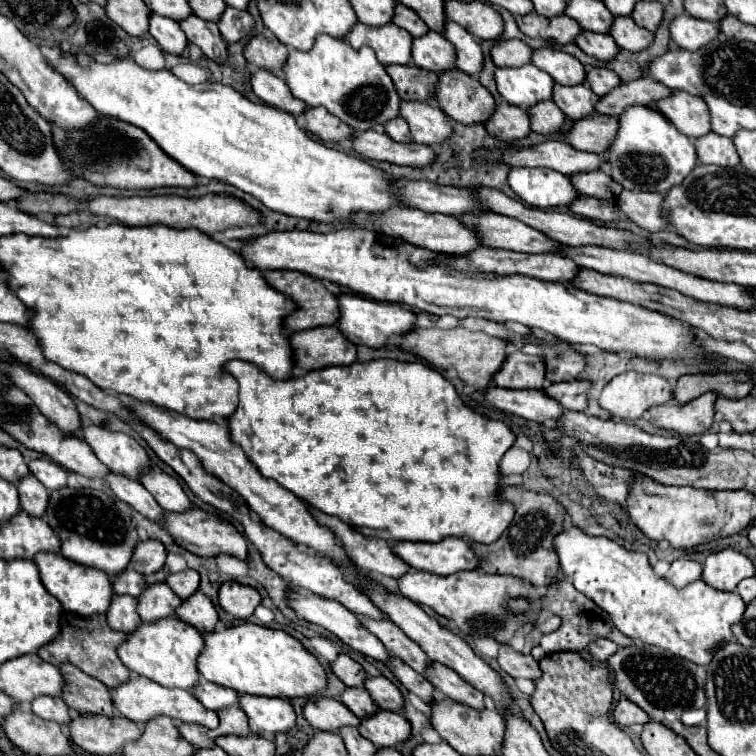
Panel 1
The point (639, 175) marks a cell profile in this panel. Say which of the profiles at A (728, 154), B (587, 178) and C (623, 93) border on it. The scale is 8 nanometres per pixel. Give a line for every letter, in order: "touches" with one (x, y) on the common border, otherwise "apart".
A: touches (696, 151)
B: touches (615, 179)
C: touches (635, 105)

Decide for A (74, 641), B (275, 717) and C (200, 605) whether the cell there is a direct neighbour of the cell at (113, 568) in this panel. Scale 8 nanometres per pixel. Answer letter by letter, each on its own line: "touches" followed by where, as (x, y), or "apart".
A: apart
B: apart
C: apart

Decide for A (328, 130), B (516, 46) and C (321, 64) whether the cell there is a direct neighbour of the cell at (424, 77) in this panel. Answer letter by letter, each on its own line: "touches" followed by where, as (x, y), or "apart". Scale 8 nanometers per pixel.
A: apart
B: apart
C: touches (393, 83)

